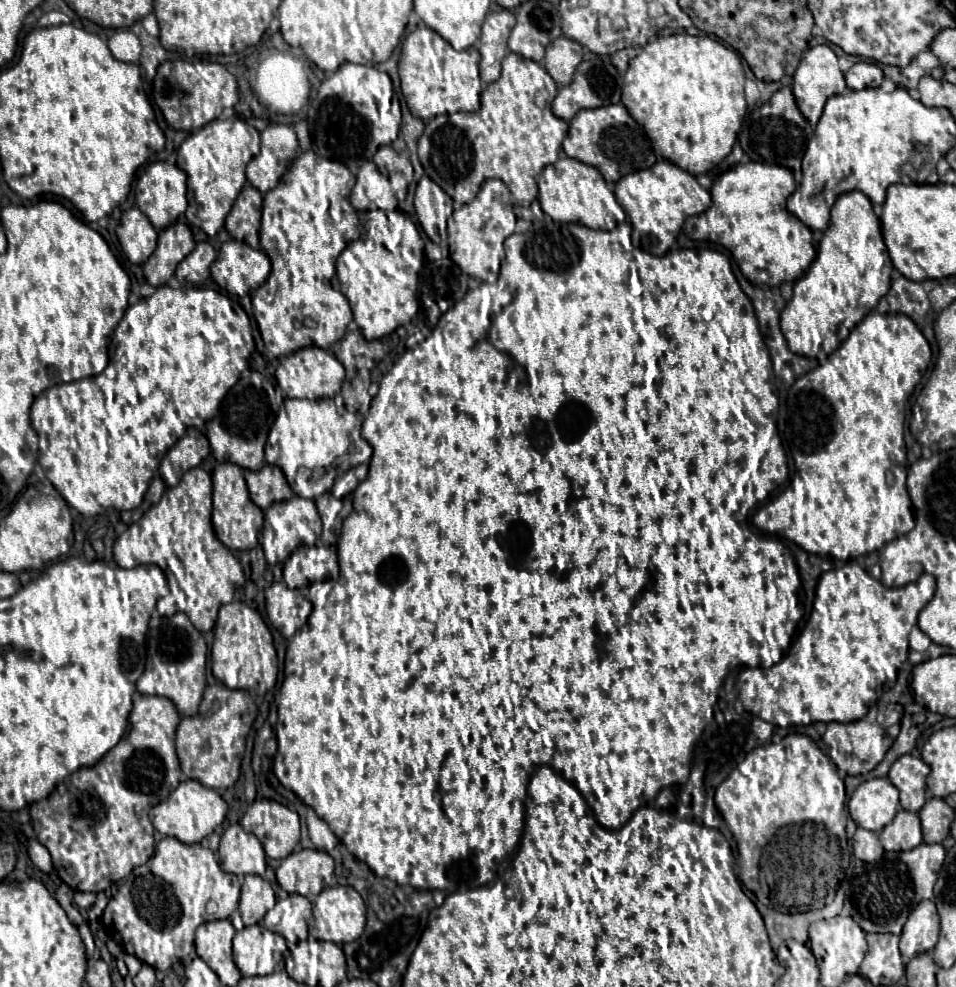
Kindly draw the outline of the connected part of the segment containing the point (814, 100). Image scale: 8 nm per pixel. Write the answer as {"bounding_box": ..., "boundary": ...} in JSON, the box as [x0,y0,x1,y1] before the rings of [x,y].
{"bounding_box":[793,44,847,126],"boundary":[[[827,44],[809,48],[805,52],[805,56],[801,58],[795,74],[793,74],[793,96],[797,100],[797,106],[799,106],[801,114],[811,122],[811,126],[815,126],[817,120],[821,118],[821,112],[823,112],[823,106],[825,106],[827,98],[833,96],[833,94],[845,94],[845,92],[847,92],[845,76],[839,70],[835,52]]]}

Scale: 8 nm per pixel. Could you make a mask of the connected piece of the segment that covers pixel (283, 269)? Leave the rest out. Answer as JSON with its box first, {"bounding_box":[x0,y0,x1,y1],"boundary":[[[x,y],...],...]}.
{"bounding_box":[251,152,361,359],"boundary":[[[303,152],[299,158],[293,160],[293,166],[289,166],[285,178],[281,178],[281,182],[263,196],[259,239],[261,250],[271,260],[271,274],[267,282],[253,292],[251,300],[253,318],[265,342],[265,353],[273,354],[266,355],[268,359],[287,356],[305,346],[329,348],[335,340],[343,338],[345,328],[353,318],[351,306],[347,298],[341,294],[339,280],[335,274],[337,256],[349,242],[357,240],[361,234],[361,222],[357,210],[351,206],[347,198],[353,186],[355,186],[355,176],[349,172],[345,164],[323,158],[317,152],[315,154]]]}

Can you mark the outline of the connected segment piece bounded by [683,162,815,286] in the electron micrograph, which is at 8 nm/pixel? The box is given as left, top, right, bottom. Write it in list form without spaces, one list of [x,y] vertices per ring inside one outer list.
[[[761,162],[737,164],[713,182],[711,208],[705,210],[703,214],[689,216],[685,220],[683,230],[693,240],[711,238],[713,242],[721,242],[729,250],[735,262],[739,264],[741,272],[755,284],[779,286],[781,282],[793,282],[799,276],[803,276],[803,272],[809,268],[809,264],[815,258],[815,248],[807,246],[807,240],[803,234],[803,228],[805,228],[803,222],[785,210],[785,202],[793,194],[793,190],[795,190],[795,178],[789,168],[761,164]]]

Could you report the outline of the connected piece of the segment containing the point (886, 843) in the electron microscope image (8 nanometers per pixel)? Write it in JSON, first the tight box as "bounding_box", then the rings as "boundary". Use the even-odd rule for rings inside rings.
{"bounding_box":[879,810,923,852],"boundary":[[[899,810],[893,822],[881,830],[879,840],[887,852],[913,850],[913,846],[919,846],[923,842],[919,816],[915,812]]]}

